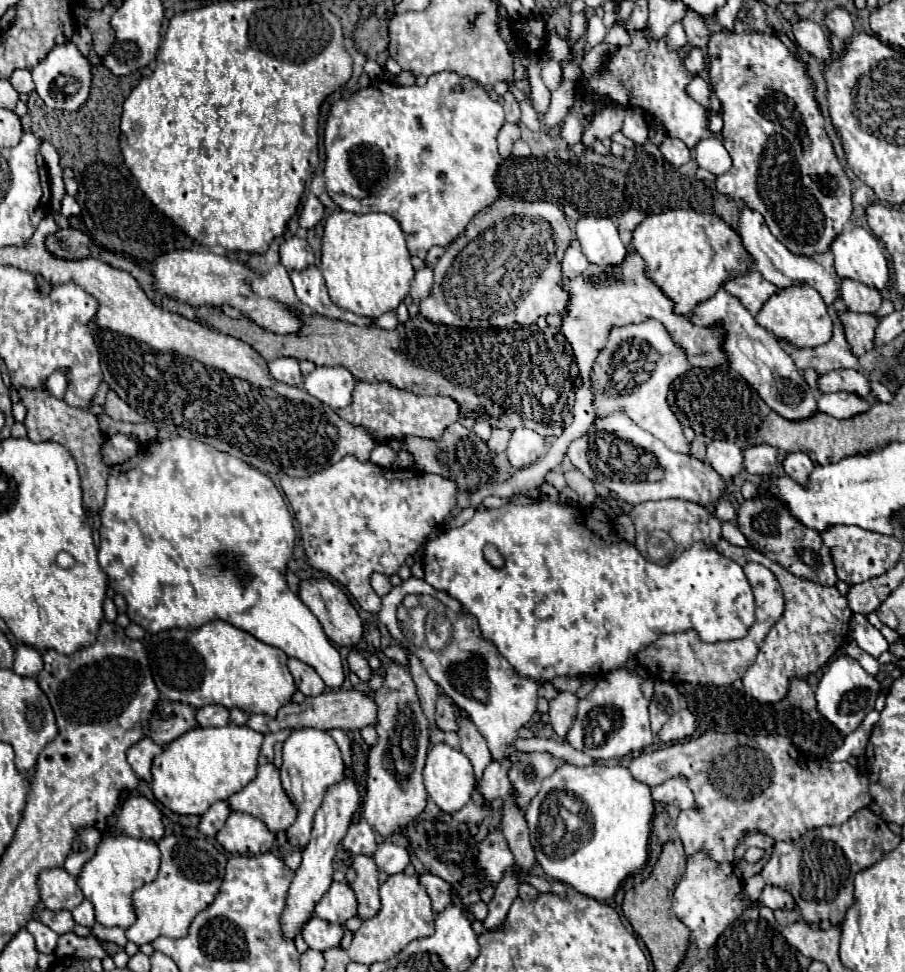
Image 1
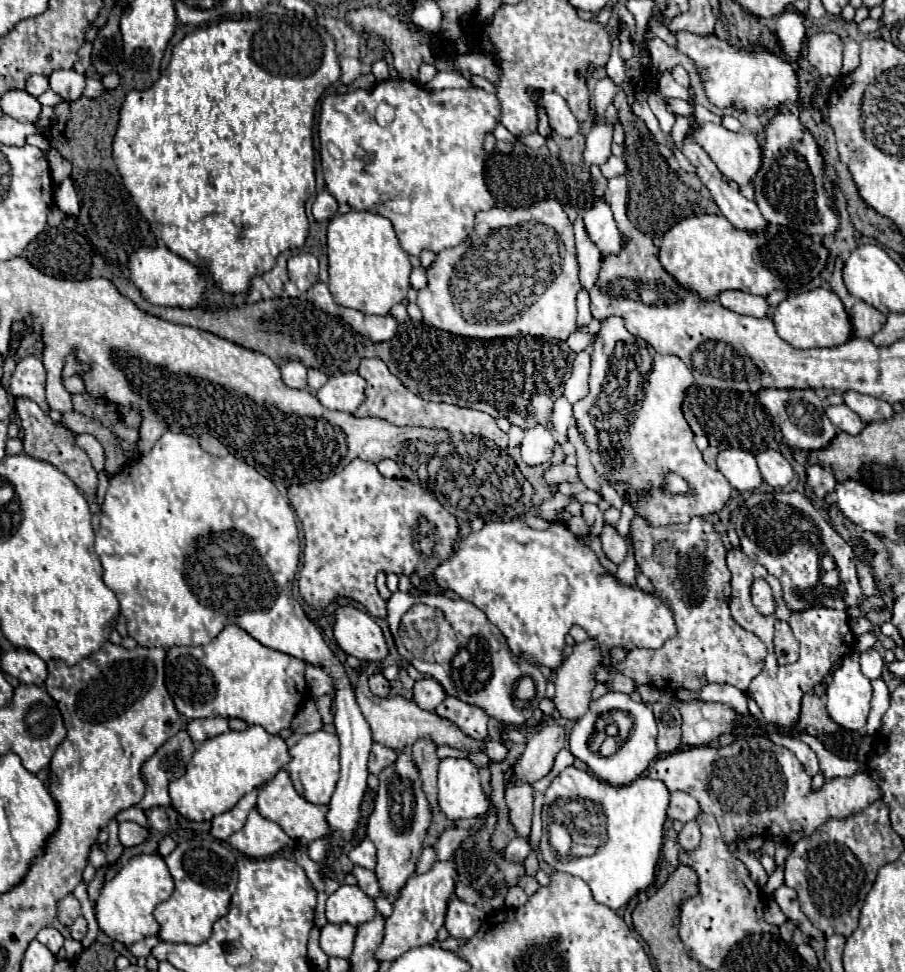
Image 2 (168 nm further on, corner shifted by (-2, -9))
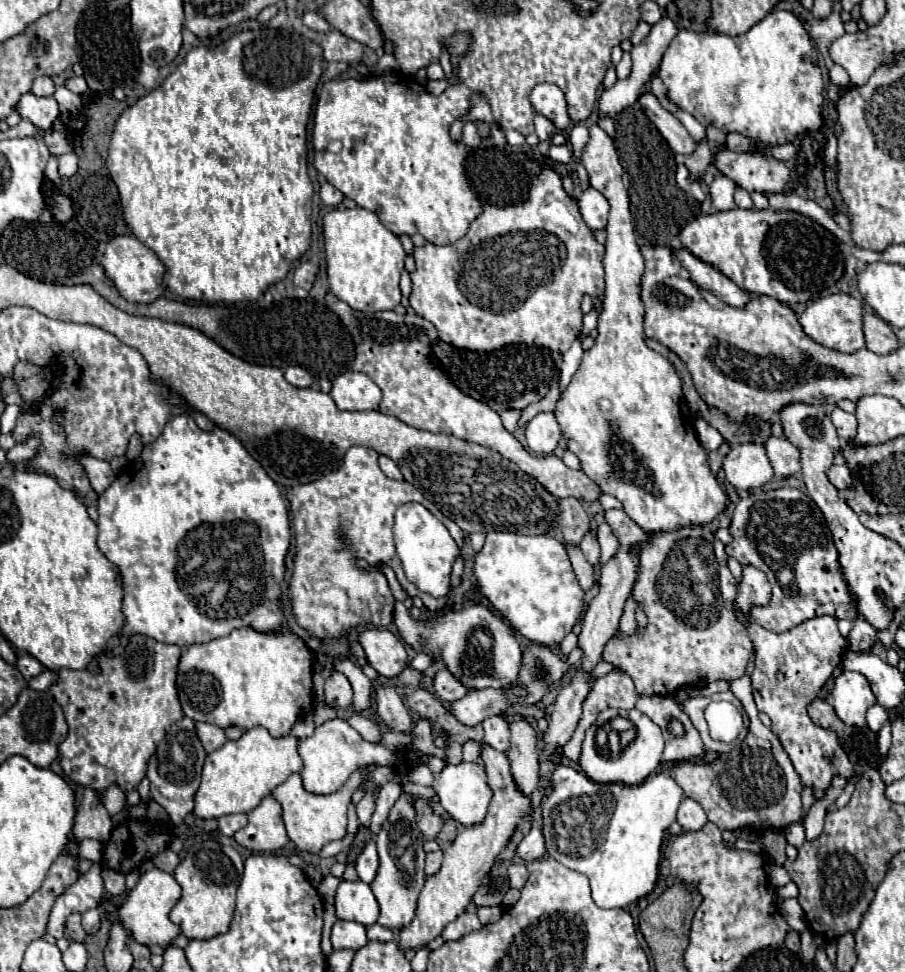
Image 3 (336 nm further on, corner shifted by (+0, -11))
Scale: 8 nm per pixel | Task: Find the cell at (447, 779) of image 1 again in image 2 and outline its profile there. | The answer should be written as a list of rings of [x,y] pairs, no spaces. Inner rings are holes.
[[[443,758],[439,762],[439,808],[449,820],[475,818],[491,808],[481,788],[479,770],[467,758]]]

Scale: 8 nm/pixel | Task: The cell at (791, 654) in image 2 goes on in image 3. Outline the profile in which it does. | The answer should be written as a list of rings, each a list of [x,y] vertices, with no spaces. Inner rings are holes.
[[[777,488],[777,490],[755,490],[751,492],[747,498],[739,500],[735,510],[733,510],[733,518],[731,518],[731,544],[727,544],[727,554],[737,558],[743,566],[751,564],[759,570],[763,570],[771,582],[773,588],[773,596],[771,602],[763,608],[755,608],[751,610],[751,616],[767,630],[783,634],[787,630],[791,630],[793,626],[805,622],[807,618],[815,618],[815,616],[835,616],[835,618],[847,618],[847,620],[855,620],[857,614],[857,606],[855,606],[855,596],[851,594],[847,580],[843,576],[841,564],[839,564],[839,552],[835,550],[829,526],[823,518],[823,512],[811,502],[811,498],[807,498],[805,492],[797,490],[797,488]]]

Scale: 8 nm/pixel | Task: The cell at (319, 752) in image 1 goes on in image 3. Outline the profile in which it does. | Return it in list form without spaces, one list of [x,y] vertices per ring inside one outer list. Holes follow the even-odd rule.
[[[335,718],[319,728],[315,728],[313,736],[305,738],[299,744],[299,756],[303,760],[301,780],[307,792],[311,794],[335,794],[341,790],[345,780],[351,776],[351,772],[361,764],[381,764],[381,766],[393,766],[397,758],[393,758],[393,752],[383,748],[381,744],[371,744],[363,740],[345,720]]]

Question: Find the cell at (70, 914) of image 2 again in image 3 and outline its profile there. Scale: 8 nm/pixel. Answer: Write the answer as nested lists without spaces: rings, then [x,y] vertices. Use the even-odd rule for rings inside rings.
[[[71,914],[65,922],[65,928],[67,928],[67,934],[69,934],[71,940],[75,940],[75,942],[85,940],[85,932],[81,928],[81,914]]]

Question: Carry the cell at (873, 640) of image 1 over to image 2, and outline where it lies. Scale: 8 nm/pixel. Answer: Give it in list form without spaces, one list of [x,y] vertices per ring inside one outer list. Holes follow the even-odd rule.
[[[869,648],[867,652],[861,654],[859,658],[859,664],[861,664],[861,672],[869,678],[869,680],[875,680],[875,678],[881,678],[881,672],[883,672],[883,658],[879,656],[879,652],[875,648]]]

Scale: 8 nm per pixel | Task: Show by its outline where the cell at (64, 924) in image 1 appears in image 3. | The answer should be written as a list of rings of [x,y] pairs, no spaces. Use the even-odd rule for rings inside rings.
[[[91,908],[91,910],[83,912],[83,920],[81,920],[83,930],[87,934],[95,934],[99,930],[99,920],[101,920],[101,910],[99,908]]]

